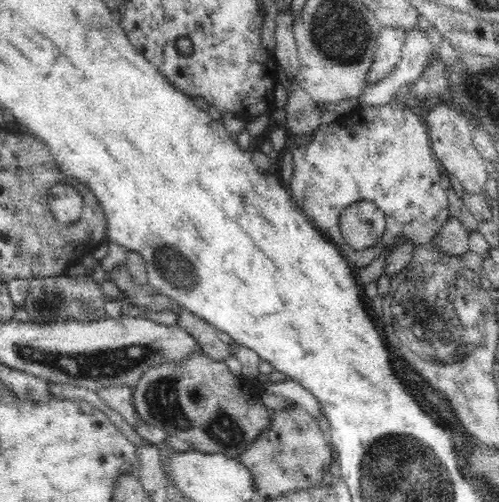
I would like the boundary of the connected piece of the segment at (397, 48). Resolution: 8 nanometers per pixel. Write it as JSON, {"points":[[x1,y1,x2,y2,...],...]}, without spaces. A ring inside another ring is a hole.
{"points":[[382,28,373,65,370,72,367,73,366,87,377,84,393,73,402,58,406,32,403,28]]}

